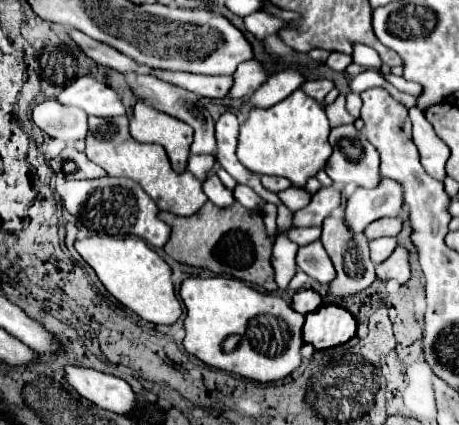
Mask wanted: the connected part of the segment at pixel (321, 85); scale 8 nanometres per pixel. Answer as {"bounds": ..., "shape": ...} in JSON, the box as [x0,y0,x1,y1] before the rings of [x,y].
{"bounds":[301,79,335,103],"shape":[[[315,79],[315,81],[307,81],[303,87],[301,87],[305,93],[309,93],[309,97],[317,99],[319,103],[325,99],[325,95],[335,89],[335,83],[329,81],[329,79]]]}

